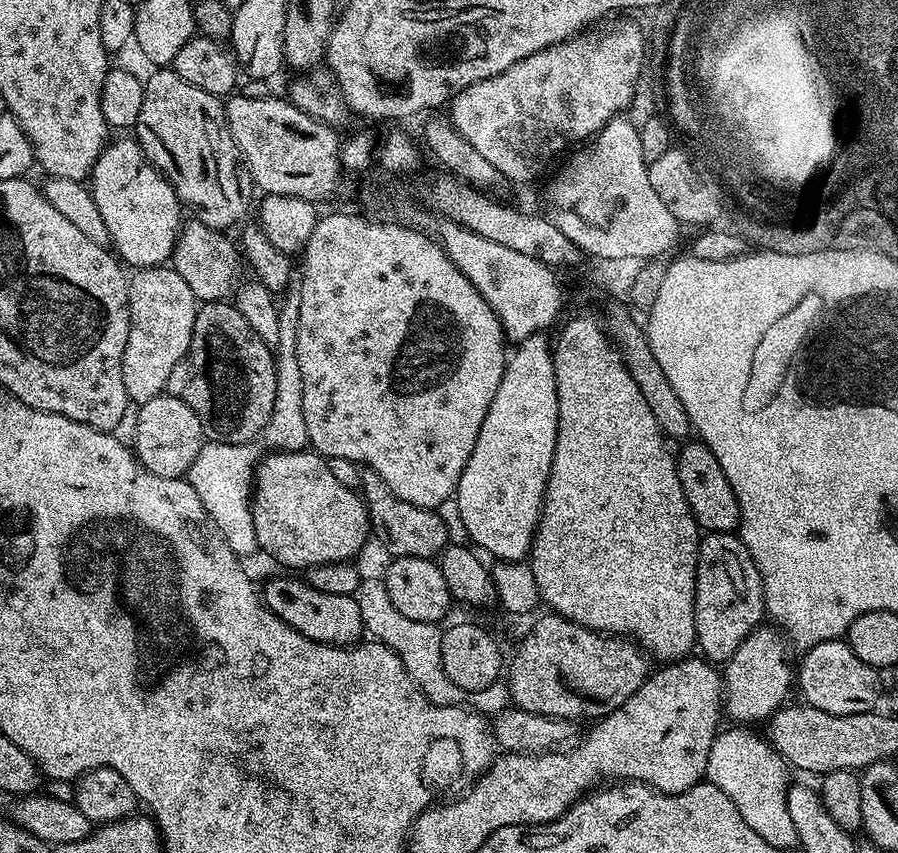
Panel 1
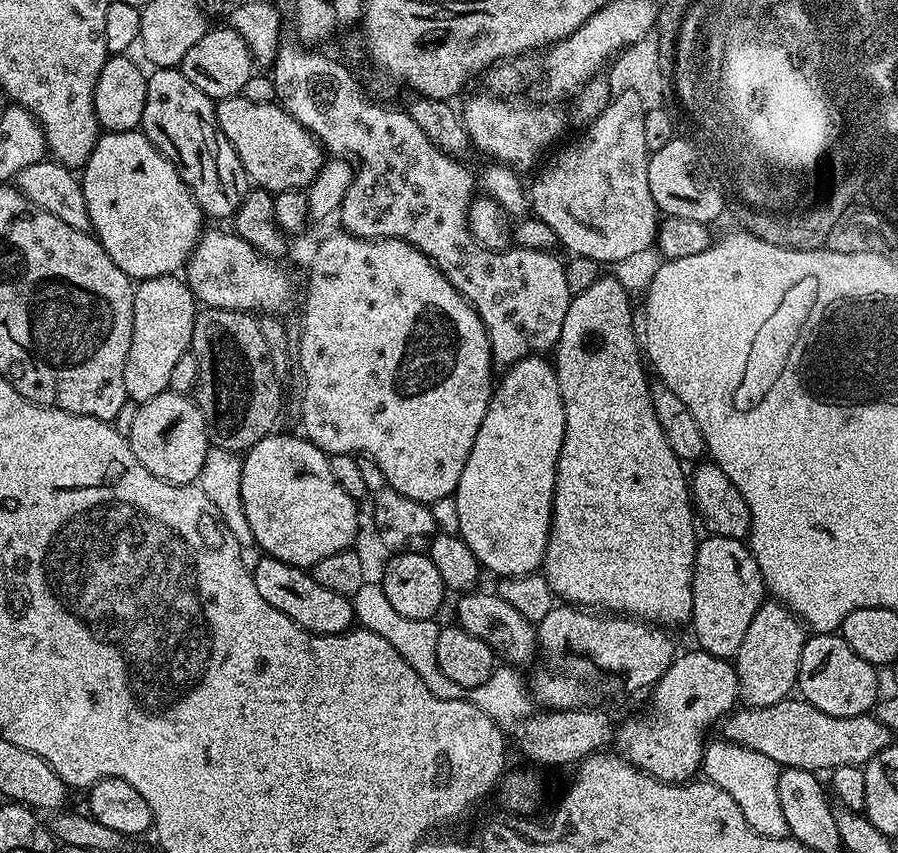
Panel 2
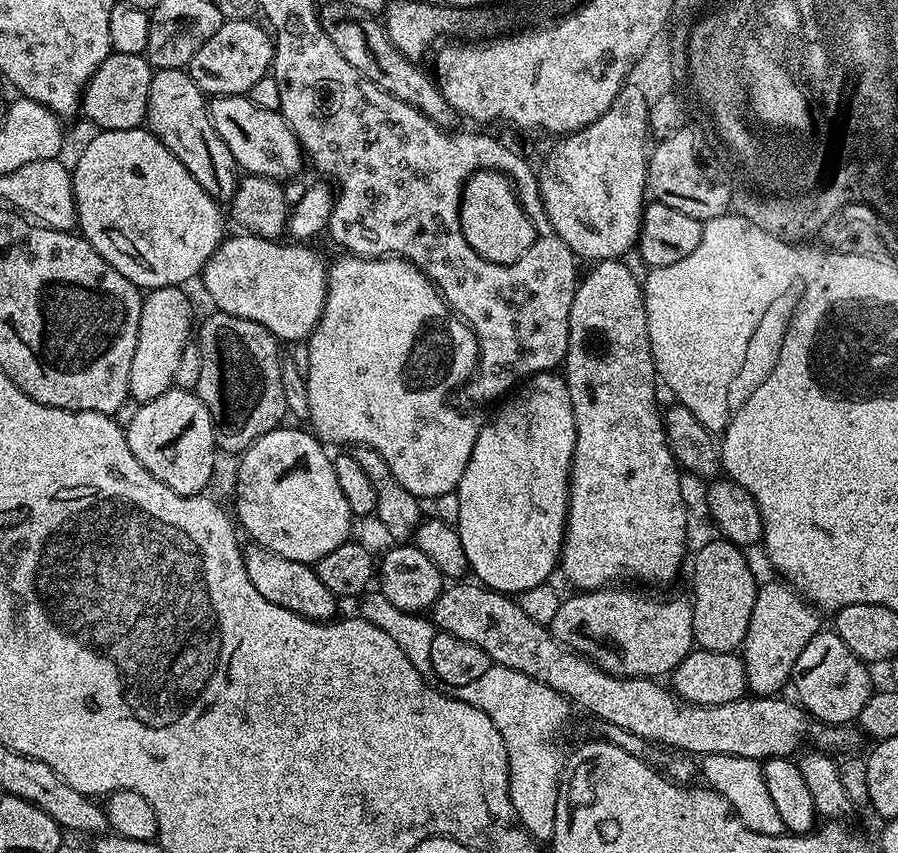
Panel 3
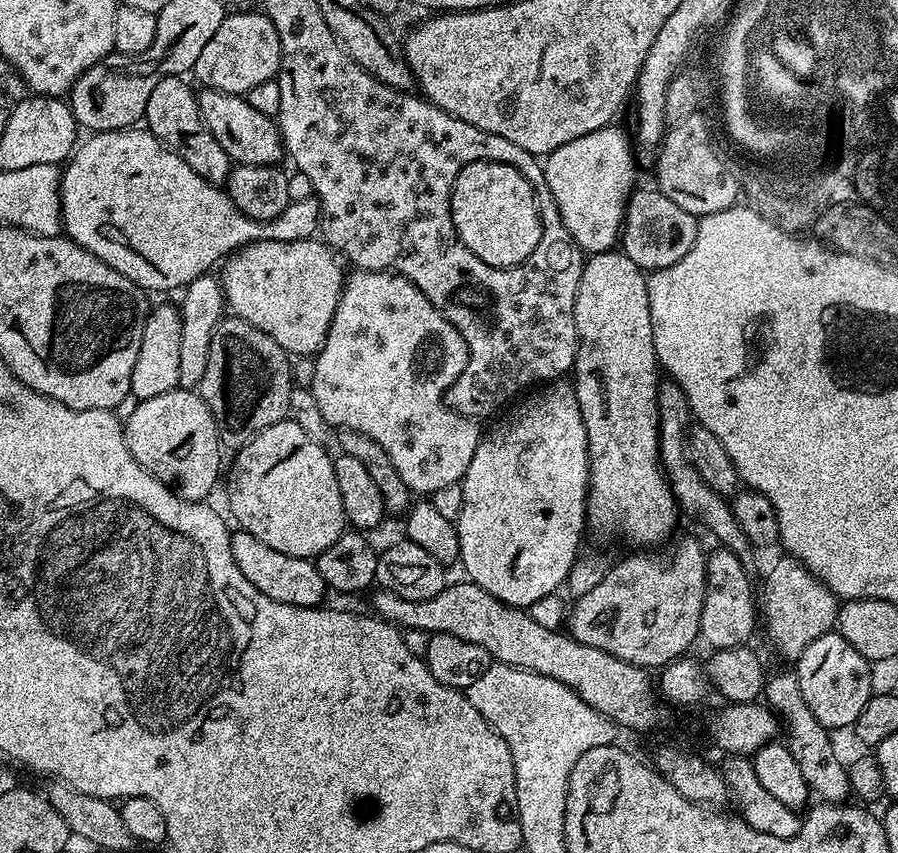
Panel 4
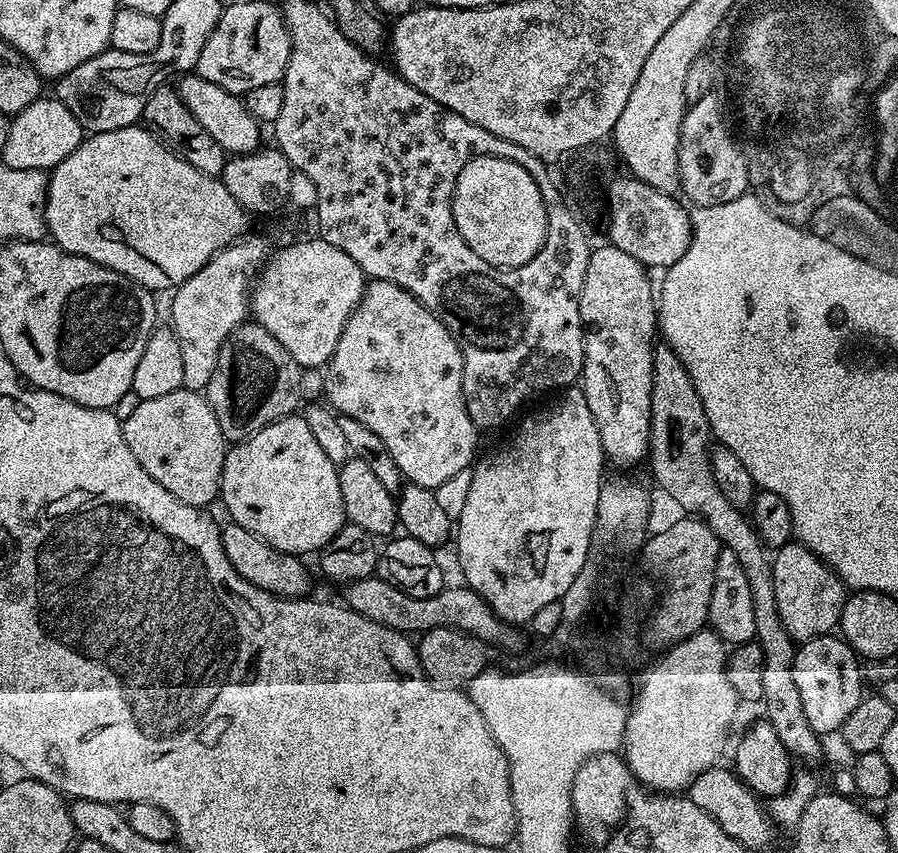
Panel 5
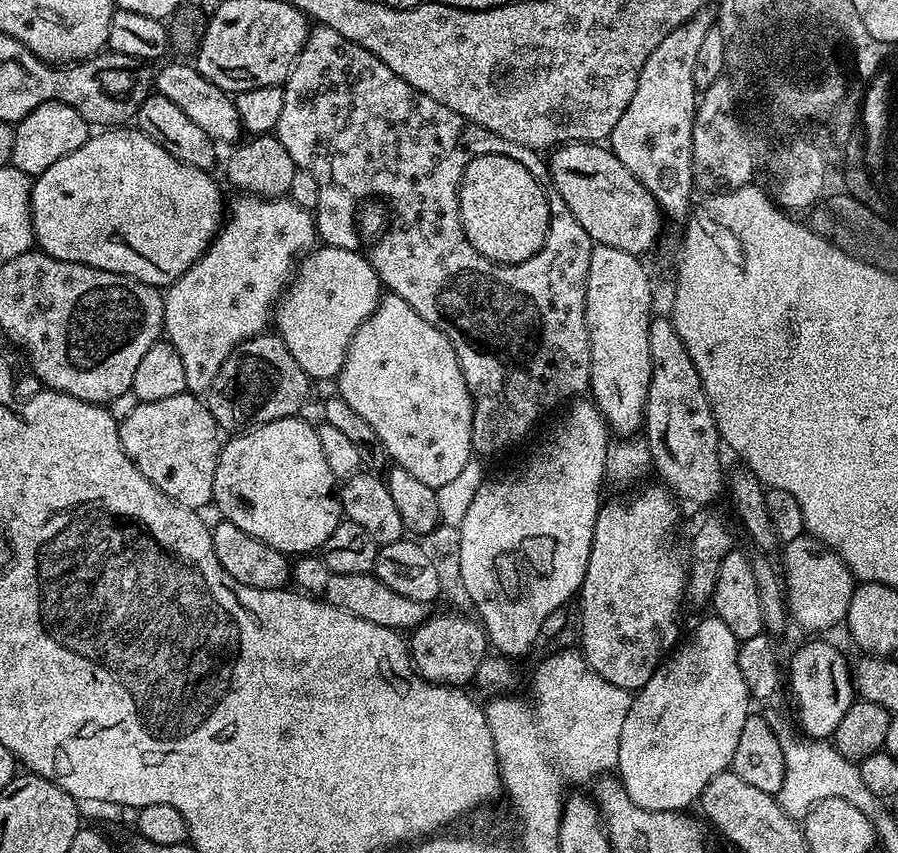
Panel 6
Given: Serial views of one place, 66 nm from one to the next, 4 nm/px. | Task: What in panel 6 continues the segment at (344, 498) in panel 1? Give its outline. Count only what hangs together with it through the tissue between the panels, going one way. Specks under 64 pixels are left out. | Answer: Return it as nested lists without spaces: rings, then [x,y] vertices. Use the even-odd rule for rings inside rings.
[[[299,415],[287,416],[233,435],[232,441],[221,447],[218,466],[214,470],[212,504],[221,512],[219,515],[234,522],[238,530],[246,530],[246,534],[285,554],[312,554],[323,549],[326,538],[334,534],[342,519],[338,481],[330,474],[330,465],[322,454],[317,425],[300,419]]]

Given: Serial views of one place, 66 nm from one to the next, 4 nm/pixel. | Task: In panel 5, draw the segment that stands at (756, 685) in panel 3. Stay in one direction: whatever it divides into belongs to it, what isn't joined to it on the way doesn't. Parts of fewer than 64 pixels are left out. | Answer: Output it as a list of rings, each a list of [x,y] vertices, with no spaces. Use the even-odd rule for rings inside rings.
[[[789,542],[775,549],[771,562],[778,618],[782,618],[782,626],[793,641],[803,642],[829,635],[839,625],[846,599],[846,586],[840,581],[840,575],[799,542]]]

